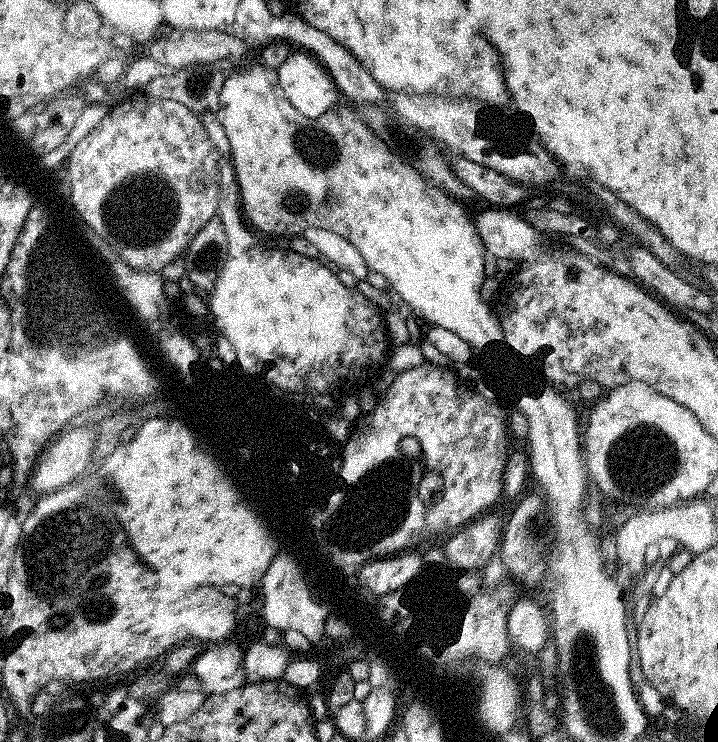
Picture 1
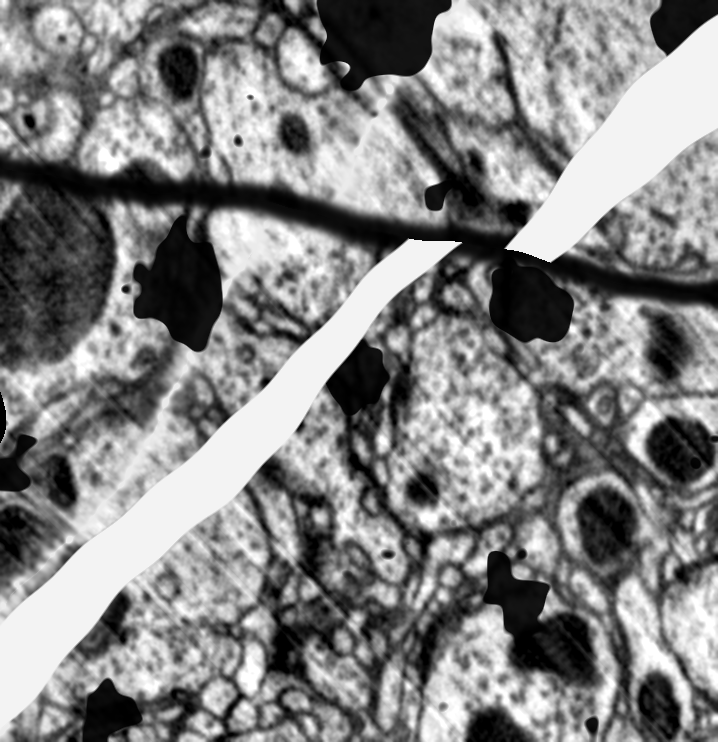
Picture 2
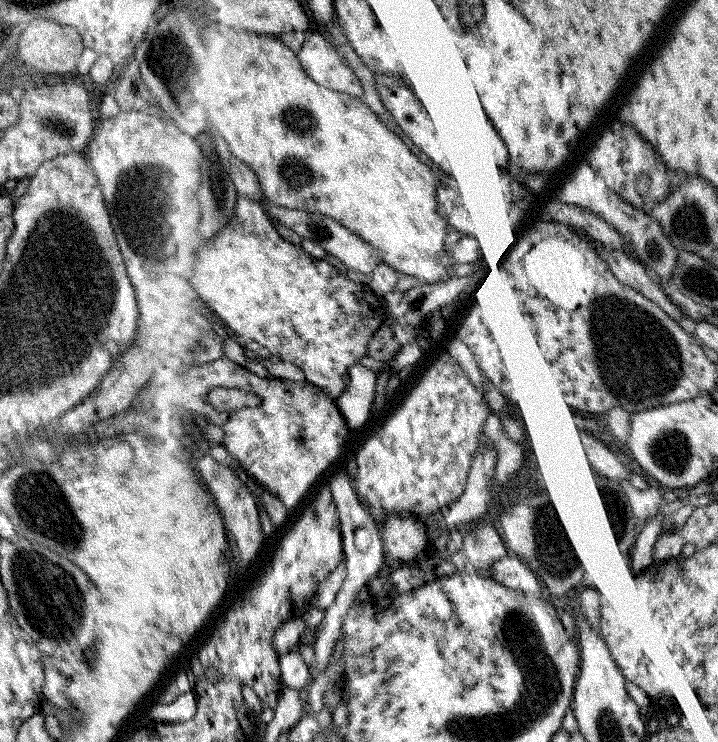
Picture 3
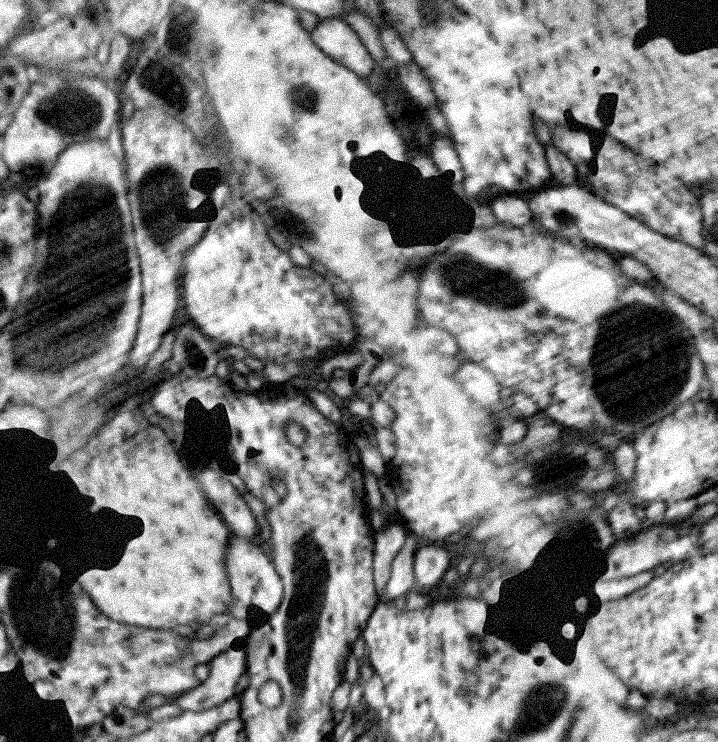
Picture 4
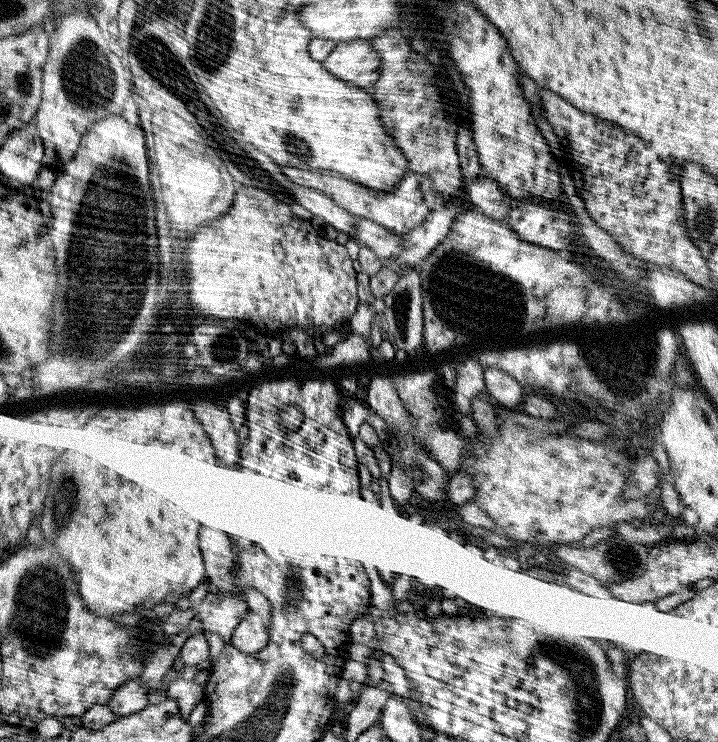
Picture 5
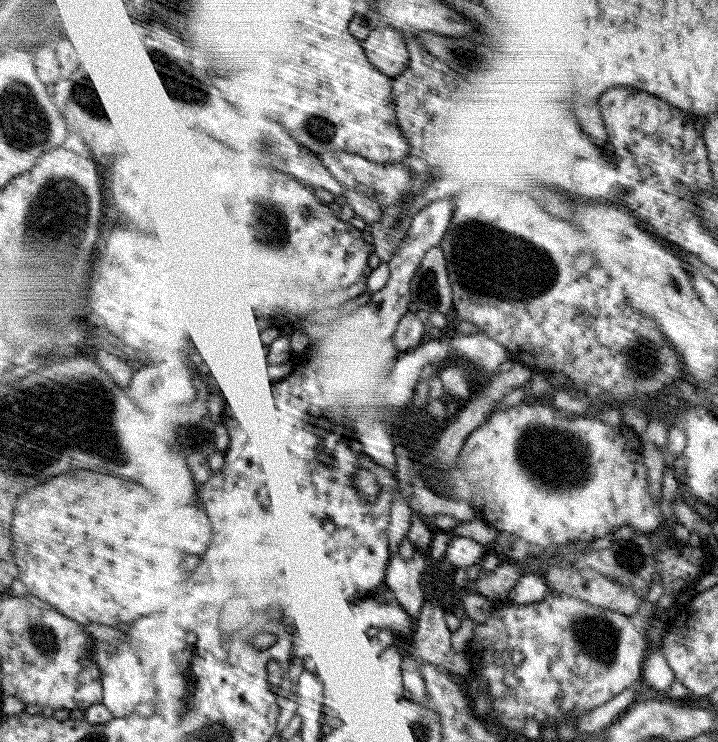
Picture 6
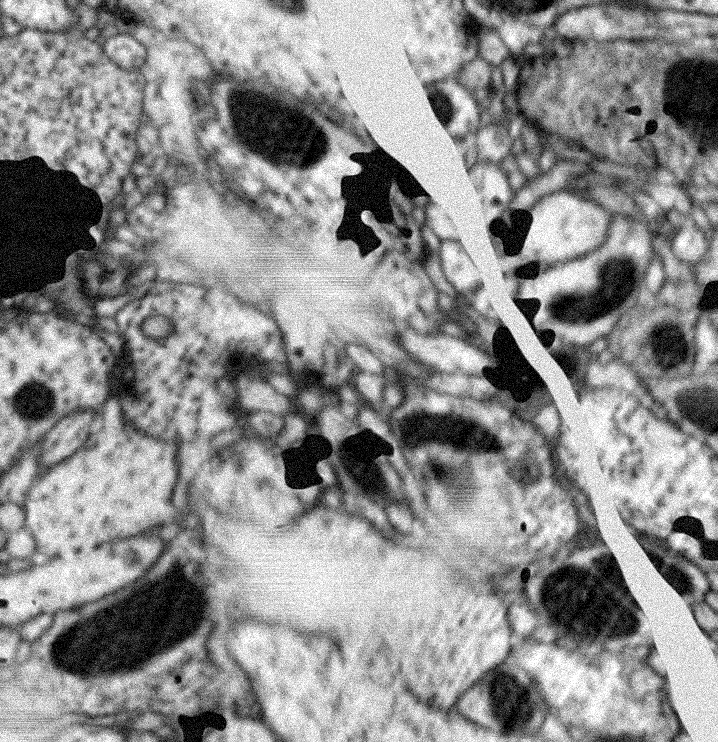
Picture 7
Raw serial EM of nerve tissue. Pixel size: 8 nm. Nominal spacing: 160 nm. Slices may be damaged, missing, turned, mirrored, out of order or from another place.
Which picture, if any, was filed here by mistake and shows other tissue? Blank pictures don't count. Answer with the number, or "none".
7

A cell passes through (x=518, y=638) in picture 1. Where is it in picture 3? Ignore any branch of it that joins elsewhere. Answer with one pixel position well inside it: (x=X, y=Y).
(x=511, y=572)

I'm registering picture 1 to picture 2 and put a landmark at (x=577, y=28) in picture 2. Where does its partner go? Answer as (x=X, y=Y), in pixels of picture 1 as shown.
(x=606, y=49)

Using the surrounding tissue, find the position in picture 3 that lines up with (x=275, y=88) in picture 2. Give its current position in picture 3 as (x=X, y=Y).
(x=289, y=85)

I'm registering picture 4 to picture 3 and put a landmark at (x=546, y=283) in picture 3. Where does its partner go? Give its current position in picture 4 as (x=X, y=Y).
(x=555, y=301)

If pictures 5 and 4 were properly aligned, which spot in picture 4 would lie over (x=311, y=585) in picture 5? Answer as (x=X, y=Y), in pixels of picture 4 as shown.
(x=324, y=587)

